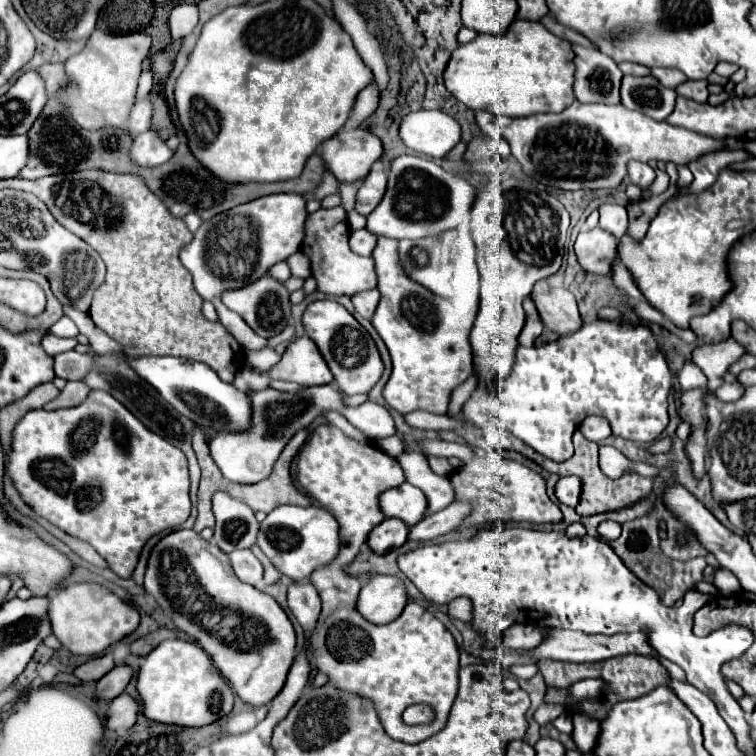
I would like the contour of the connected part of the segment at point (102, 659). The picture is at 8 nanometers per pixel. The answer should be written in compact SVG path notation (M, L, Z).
M103 654L97 658L91 658L89 662L81 664L79 668L73 670L73 674L81 680L81 682L89 682L89 680L101 680L111 668L115 666L113 662L113 654Z

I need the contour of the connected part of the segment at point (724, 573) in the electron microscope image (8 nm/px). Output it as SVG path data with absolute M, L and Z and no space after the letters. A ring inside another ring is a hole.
M725 568L717 570L717 574L715 574L715 578L713 578L711 584L717 588L717 592L721 596L731 596L733 592L737 592L741 588L739 582L737 582L737 578L733 574L729 574L729 570L725 570Z

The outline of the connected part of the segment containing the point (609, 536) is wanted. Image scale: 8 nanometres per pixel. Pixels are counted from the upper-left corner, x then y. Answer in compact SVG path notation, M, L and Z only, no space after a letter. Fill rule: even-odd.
M607 520L607 522L601 522L599 528L597 528L599 536L605 538L605 540L617 540L619 534L621 534L621 524L613 522L613 520Z

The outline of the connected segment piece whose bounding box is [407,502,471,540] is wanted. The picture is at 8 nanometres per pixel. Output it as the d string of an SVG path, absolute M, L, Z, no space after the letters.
M451 502L447 508L431 516L425 516L421 522L417 522L409 530L407 540L433 540L437 536L443 536L453 528L457 528L469 512L471 512L471 506L467 502Z

